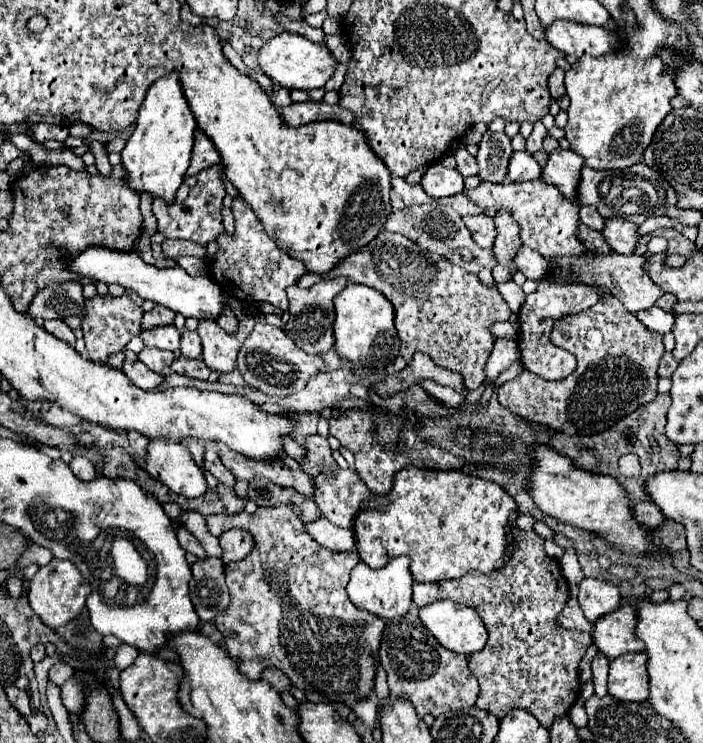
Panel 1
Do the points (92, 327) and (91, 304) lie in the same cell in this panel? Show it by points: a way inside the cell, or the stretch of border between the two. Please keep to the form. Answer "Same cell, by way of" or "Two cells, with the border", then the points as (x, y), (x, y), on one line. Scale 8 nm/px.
Same cell, by way of (93, 316)

